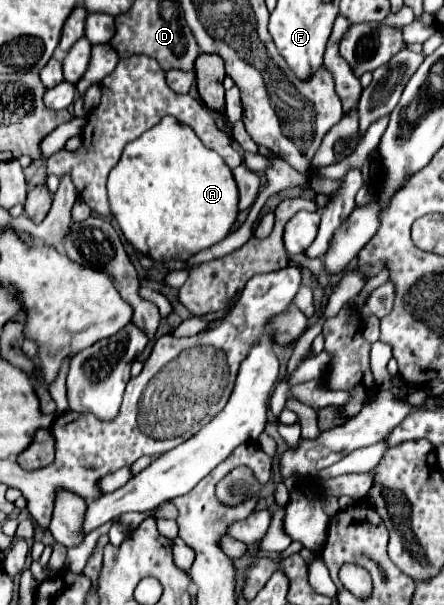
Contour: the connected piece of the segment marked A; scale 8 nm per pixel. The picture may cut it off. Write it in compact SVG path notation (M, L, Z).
M164 117L140 139L128 143L118 165L108 175L108 201L126 241L154 261L186 261L202 249L222 241L238 215L238 187L226 163L204 147L198 135L172 117Z

